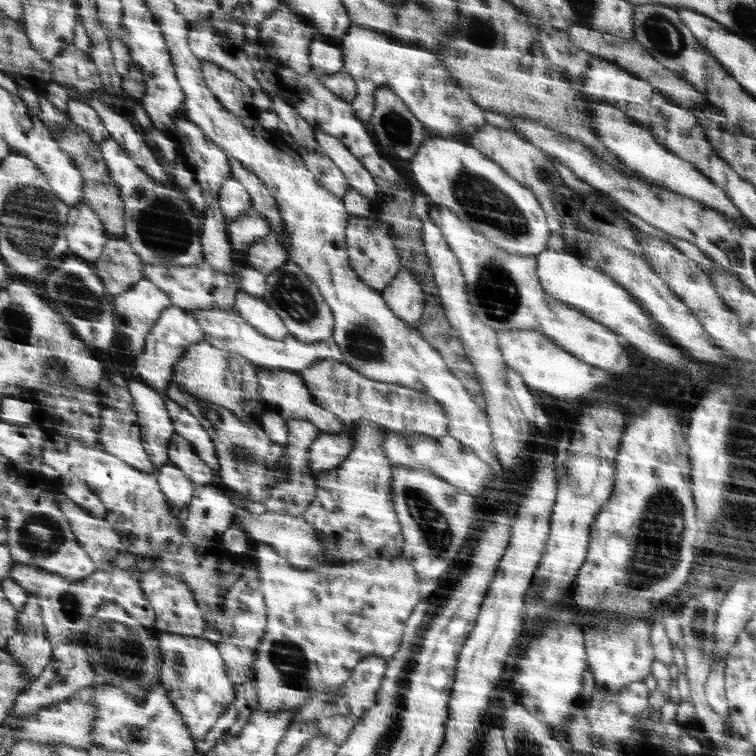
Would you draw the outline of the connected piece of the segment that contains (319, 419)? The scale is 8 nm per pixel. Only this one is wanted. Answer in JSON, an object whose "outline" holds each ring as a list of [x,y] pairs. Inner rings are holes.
{"outline":[[[258,369],[259,383],[262,388],[262,397],[267,407],[270,407],[285,420],[304,419],[315,423],[322,433],[338,434],[343,431],[343,422],[328,410],[324,410],[315,403],[315,399],[309,394],[309,388],[301,380],[296,371],[284,369]]]}

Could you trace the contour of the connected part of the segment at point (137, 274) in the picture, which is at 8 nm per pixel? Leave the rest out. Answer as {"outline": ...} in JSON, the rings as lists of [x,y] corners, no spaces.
{"outline":[[[118,236],[107,242],[103,254],[104,258],[94,261],[94,266],[110,294],[126,293],[144,278],[144,262],[126,238]]]}

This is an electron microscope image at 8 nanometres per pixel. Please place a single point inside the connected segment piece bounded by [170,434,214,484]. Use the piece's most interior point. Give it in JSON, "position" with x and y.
{"position":[183,457]}

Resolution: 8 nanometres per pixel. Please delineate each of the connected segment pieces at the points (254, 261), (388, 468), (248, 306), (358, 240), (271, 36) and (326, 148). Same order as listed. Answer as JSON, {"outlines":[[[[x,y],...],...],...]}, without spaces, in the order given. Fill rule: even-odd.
{"outlines":[[[[274,234],[262,237],[252,246],[248,246],[246,254],[249,266],[263,272],[266,276],[274,273],[288,261],[286,248]]],[[[361,420],[350,429],[355,442],[351,453],[336,468],[318,474],[318,496],[301,515],[324,534],[324,544],[338,562],[400,556],[405,538],[392,500],[394,466],[383,449],[385,428]]],[[[240,290],[235,298],[234,310],[268,338],[284,340],[290,336],[279,313],[260,297]]],[[[352,216],[352,222],[347,222],[346,241],[351,266],[359,278],[369,287],[382,291],[398,276],[400,268],[402,268],[400,258],[394,250],[394,242],[392,242],[388,230],[386,228],[382,230],[379,221],[372,224],[368,218]]],[[[279,8],[260,24],[260,46],[292,71],[308,72],[310,43],[318,31],[291,8]]],[[[314,129],[320,151],[328,155],[346,175],[350,188],[362,192],[366,198],[376,198],[376,184],[364,165],[340,142],[320,129]]]]}

